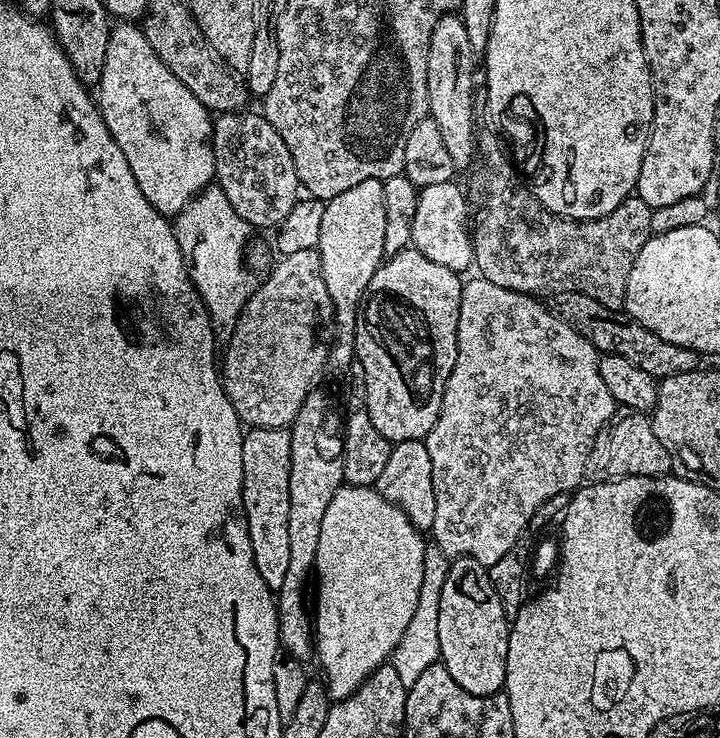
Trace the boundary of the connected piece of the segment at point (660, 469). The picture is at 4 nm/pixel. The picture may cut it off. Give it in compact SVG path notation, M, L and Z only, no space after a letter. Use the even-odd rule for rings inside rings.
M620 408L598 434L584 474L589 481L599 482L621 476L667 476L673 468L670 454L666 454L666 446L662 446L654 434L651 419L643 412Z

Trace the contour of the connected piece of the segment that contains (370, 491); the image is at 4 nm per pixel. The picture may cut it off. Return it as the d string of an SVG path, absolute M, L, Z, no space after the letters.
M344 484L330 498L330 506L326 506L326 515L322 518L322 534L318 534L318 554L314 569L314 656L320 659L320 668L324 671L328 695L333 701L345 700L350 694L358 690L383 664L389 663L392 651L402 642L402 634L406 634L406 626L410 626L410 618L414 618L414 610L418 610L418 594L422 594L422 570L424 569L424 549L426 536L421 529L416 528L406 518L401 508L390 503L375 487L354 486Z

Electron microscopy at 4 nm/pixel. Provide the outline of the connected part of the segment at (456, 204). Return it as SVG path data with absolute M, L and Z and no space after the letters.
M455 179L450 182L438 182L434 186L420 189L418 210L414 214L411 247L417 248L430 262L438 262L438 266L446 266L446 270L464 274L474 264L472 250L473 233L470 231L470 212L468 216L468 200Z

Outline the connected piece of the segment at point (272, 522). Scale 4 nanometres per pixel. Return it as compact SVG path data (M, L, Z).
M248 428L242 442L242 502L244 503L244 520L248 524L250 546L254 550L254 566L258 566L258 574L262 574L262 582L273 590L278 590L282 582L286 582L286 570L290 567L290 446L292 433L288 428Z

